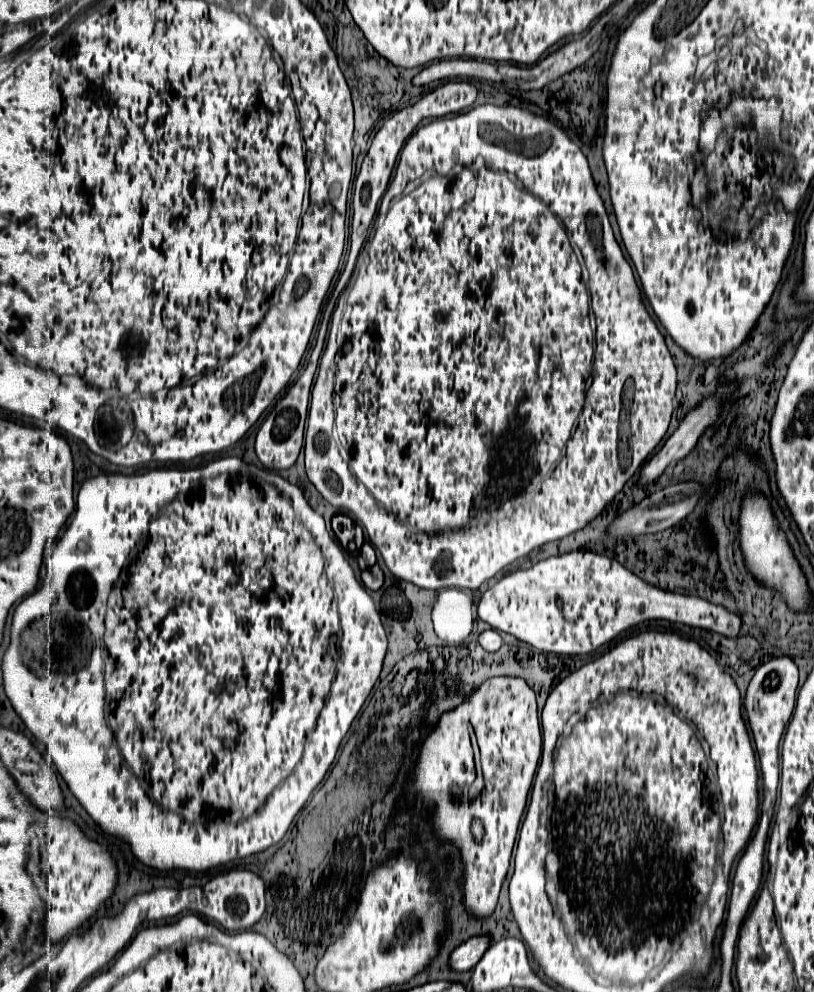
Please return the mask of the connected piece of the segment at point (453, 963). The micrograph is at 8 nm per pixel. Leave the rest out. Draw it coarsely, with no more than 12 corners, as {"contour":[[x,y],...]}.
{"contour":[[471,937],[449,955],[449,969],[471,971],[489,937]]}

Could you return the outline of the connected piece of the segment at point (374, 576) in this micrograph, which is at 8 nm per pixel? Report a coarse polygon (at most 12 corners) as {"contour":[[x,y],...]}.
{"contour":[[373,565],[361,573],[367,589],[375,591],[383,585],[383,571]]}

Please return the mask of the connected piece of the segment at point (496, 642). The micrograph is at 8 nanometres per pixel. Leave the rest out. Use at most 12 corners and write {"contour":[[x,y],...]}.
{"contour":[[483,631],[479,645],[487,651],[501,647],[497,631]]}

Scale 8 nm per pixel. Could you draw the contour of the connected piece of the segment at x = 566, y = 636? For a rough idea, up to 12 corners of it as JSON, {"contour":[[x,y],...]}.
{"contour":[[591,551],[505,575],[477,615],[542,653],[594,652],[669,619],[739,615]]}

